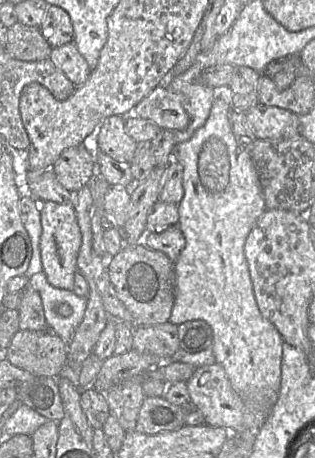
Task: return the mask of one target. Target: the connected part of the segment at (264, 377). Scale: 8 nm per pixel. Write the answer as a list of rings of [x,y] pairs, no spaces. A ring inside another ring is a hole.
[[[226,92],[218,93],[205,124],[189,140],[174,148],[173,160],[183,167],[184,188],[183,198],[178,204],[177,226],[181,229],[186,244],[174,262],[175,302],[169,322],[180,325],[186,321],[202,320],[211,327],[211,349],[216,363],[224,368],[231,387],[244,404],[243,421],[237,431],[259,430],[279,396],[284,341],[277,328],[259,310],[244,254],[245,241],[266,210],[266,204],[250,152],[238,145],[232,132],[230,109]]]

